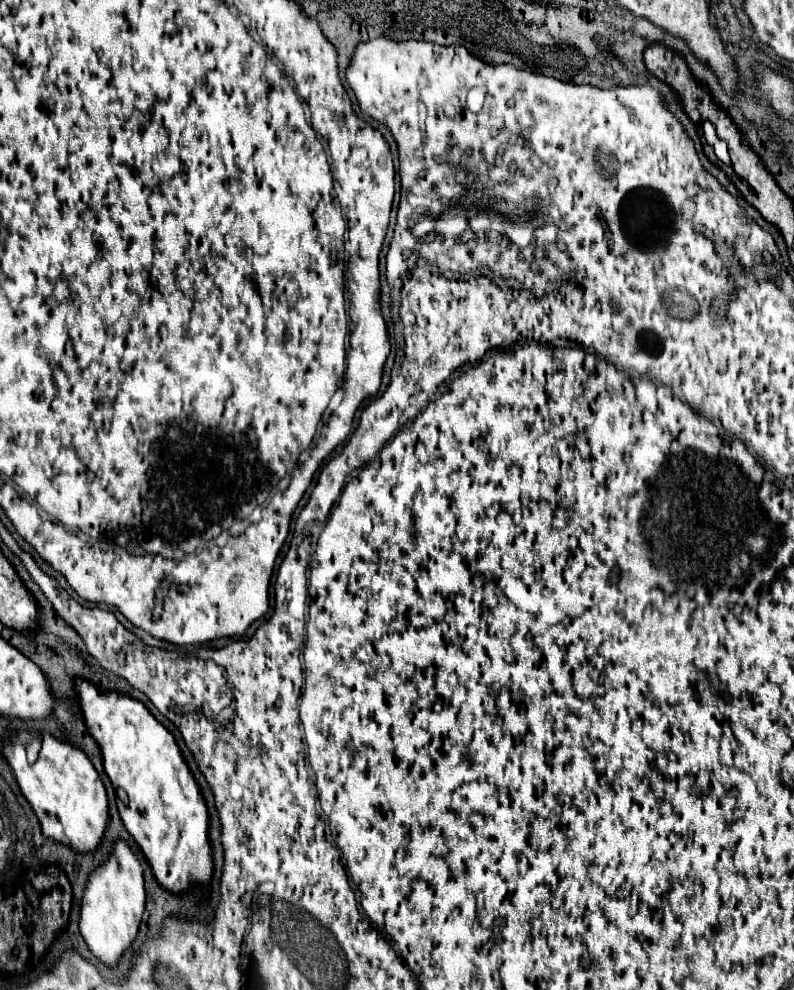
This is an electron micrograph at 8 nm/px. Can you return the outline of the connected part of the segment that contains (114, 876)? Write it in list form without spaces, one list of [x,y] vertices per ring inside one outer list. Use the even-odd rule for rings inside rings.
[[[118,842],[114,848],[114,856],[88,876],[80,912],[82,938],[86,940],[90,952],[110,970],[116,970],[124,954],[132,952],[144,910],[146,910],[146,890],[144,890],[142,866],[134,858],[132,850],[124,842]]]

